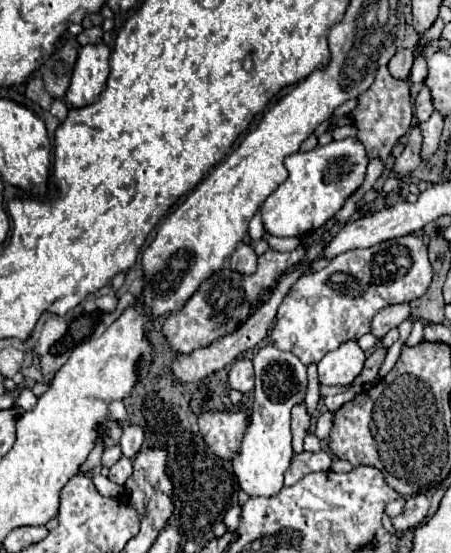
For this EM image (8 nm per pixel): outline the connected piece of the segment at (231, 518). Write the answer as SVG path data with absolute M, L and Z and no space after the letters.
M234 505L232 509L228 509L228 513L224 515L224 525L228 531L236 531L238 525L240 525L240 519L242 519L242 509L238 505Z

